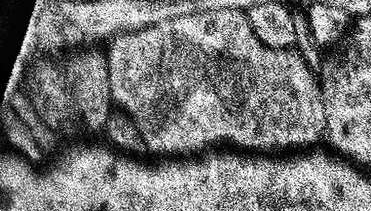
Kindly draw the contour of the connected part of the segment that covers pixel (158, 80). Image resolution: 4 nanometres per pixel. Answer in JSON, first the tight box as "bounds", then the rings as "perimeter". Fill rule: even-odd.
{"bounds":[112,21,325,157],"perimeter":[[[236,21],[230,23],[230,27],[216,27],[210,31],[210,37],[196,37],[194,43],[196,45],[186,45],[184,47],[184,53],[182,55],[164,55],[164,57],[158,57],[158,45],[154,45],[154,57],[152,57],[152,43],[148,43],[148,37],[150,35],[140,35],[142,33],[142,27],[136,31],[125,31],[123,34],[117,34],[114,41],[114,50],[112,58],[112,84],[114,88],[114,101],[116,107],[119,108],[123,114],[128,115],[137,125],[141,133],[141,137],[145,139],[148,151],[154,153],[157,151],[157,156],[160,157],[188,157],[193,153],[203,152],[211,143],[233,143],[233,148],[236,149],[255,149],[260,153],[271,152],[270,149],[280,149],[282,147],[288,147],[294,149],[296,145],[306,145],[305,147],[313,146],[319,138],[322,139],[324,135],[325,127],[325,105],[322,101],[320,82],[315,70],[310,69],[305,59],[293,48],[287,48],[282,50],[270,49],[267,47],[257,35],[254,33],[254,29],[251,25],[251,21]]]}

